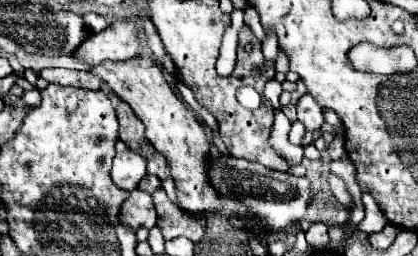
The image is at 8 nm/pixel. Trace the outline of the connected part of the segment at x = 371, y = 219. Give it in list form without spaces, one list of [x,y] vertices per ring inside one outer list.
[[[362,193],[362,203],[364,203],[364,219],[360,221],[358,229],[366,235],[372,235],[376,233],[380,227],[384,227],[388,223],[388,219],[384,217],[384,213],[380,211],[380,207],[376,205],[374,197],[370,193]]]

